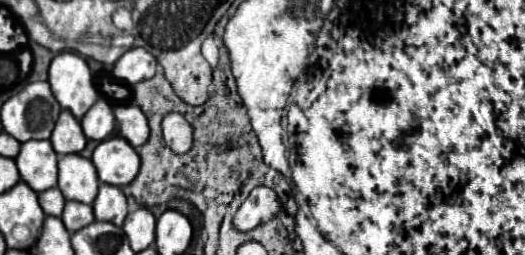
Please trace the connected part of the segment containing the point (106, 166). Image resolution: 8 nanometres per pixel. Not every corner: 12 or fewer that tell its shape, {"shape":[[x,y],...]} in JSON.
{"shape":[[122,137],[104,139],[92,155],[102,183],[124,187],[140,157]]}

